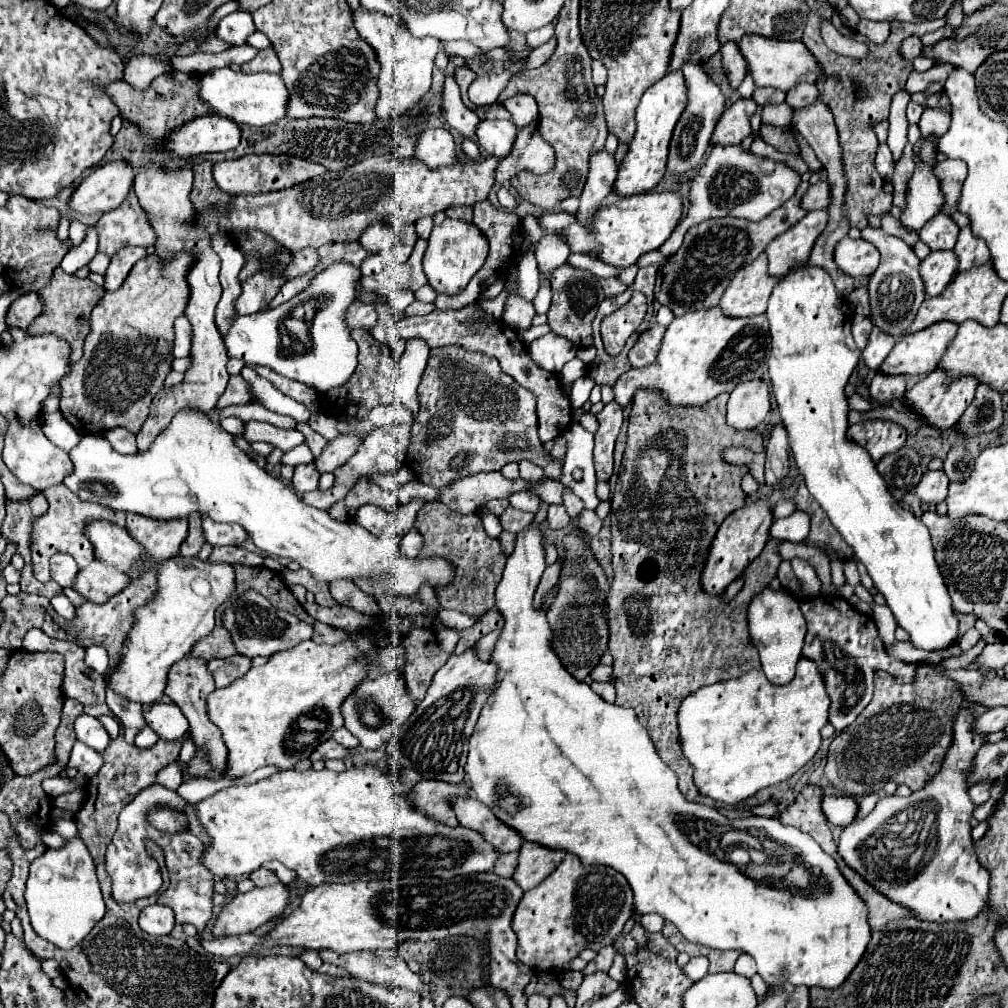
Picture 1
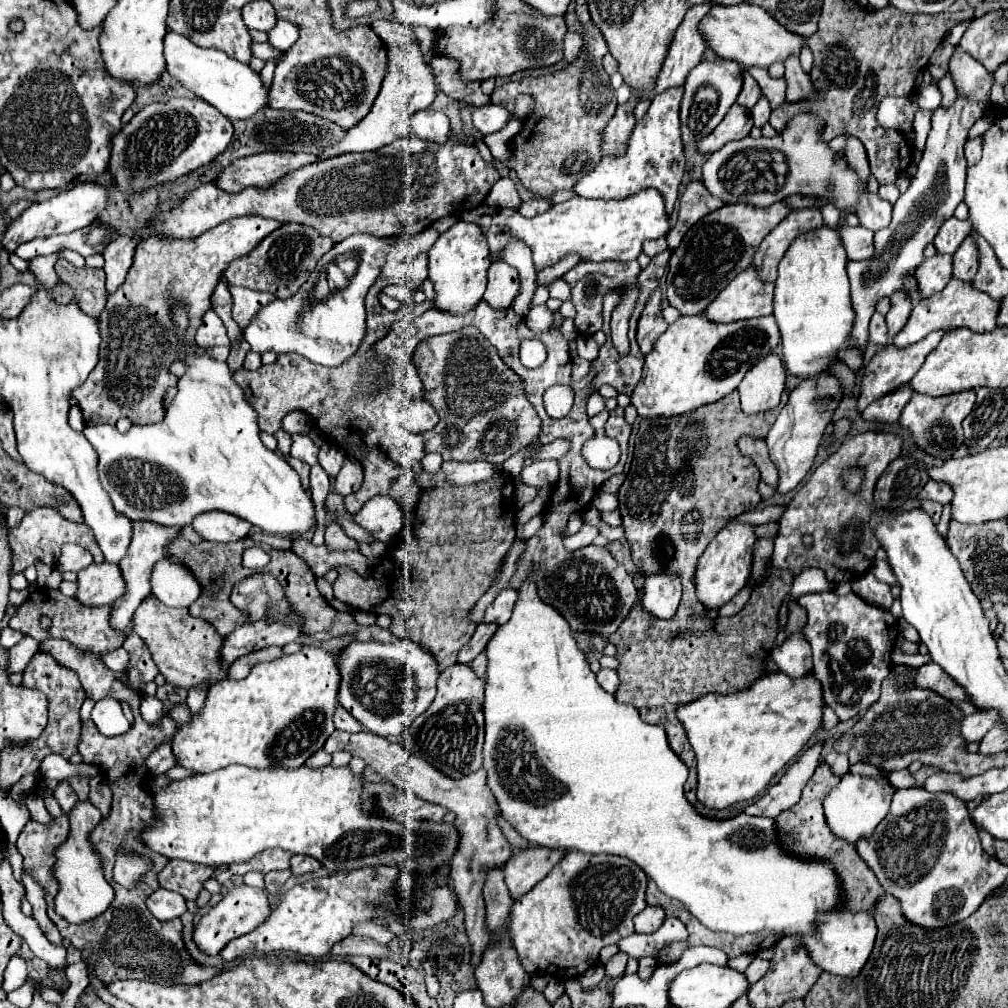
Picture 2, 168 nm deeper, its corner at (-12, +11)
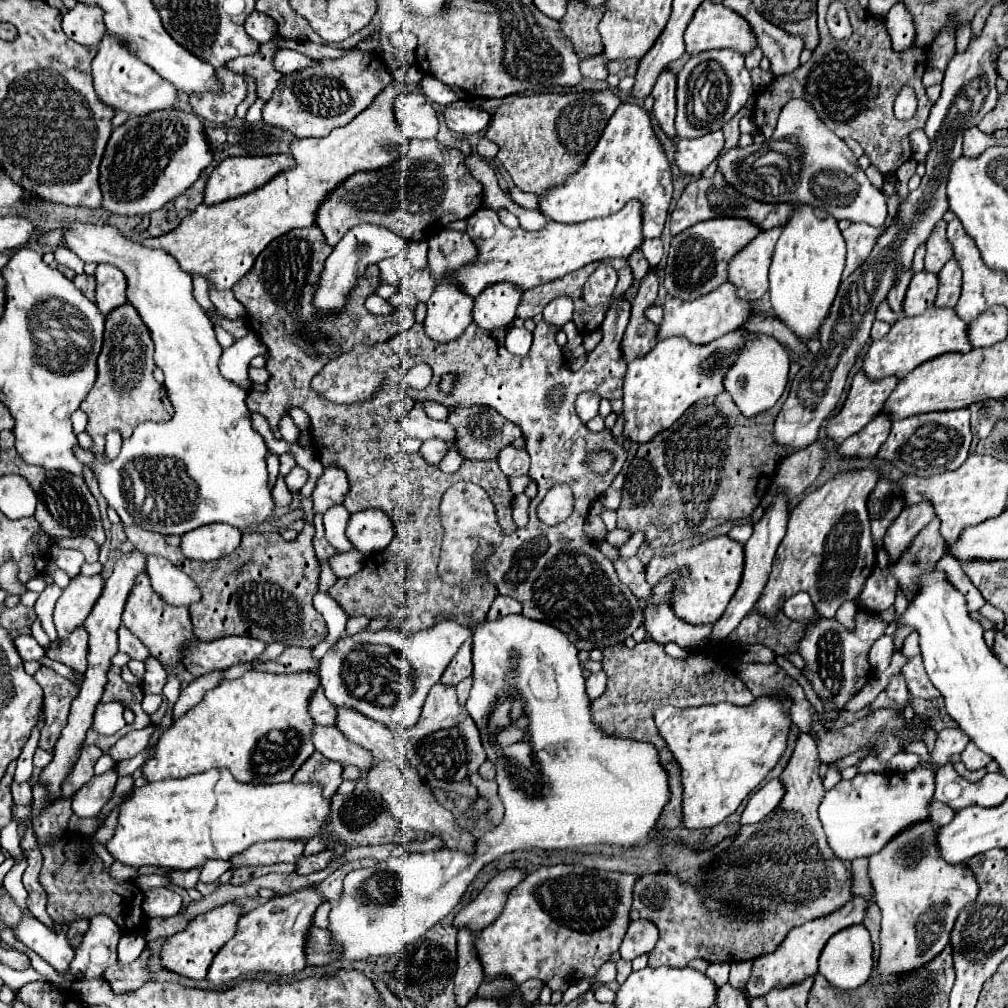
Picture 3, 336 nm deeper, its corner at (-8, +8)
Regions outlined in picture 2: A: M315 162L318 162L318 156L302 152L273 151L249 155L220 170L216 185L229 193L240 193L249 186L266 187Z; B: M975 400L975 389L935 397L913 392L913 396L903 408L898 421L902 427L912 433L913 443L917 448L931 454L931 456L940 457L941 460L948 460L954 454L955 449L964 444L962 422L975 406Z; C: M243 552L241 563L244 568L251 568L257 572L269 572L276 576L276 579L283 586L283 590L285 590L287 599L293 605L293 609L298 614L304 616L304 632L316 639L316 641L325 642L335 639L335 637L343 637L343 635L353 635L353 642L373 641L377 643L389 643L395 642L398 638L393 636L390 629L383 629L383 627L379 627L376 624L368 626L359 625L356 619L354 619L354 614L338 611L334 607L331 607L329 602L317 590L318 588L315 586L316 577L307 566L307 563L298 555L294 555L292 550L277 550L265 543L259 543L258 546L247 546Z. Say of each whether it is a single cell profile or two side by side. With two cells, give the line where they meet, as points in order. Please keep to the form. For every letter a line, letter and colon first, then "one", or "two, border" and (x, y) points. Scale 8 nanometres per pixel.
A: one
B: one
C: two, border (257, 546), (270, 558), (263, 570)

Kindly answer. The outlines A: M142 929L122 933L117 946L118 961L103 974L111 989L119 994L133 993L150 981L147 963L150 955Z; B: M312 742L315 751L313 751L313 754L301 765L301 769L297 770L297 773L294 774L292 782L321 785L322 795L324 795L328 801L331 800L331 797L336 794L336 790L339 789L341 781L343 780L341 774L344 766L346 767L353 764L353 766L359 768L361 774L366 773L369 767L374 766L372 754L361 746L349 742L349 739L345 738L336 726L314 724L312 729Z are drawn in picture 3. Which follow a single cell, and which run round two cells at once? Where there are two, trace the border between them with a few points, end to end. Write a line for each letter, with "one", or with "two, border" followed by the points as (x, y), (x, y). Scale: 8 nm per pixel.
A: two, border (146, 947), (132, 961), (126, 963), (118, 961)
B: two, border (315, 751), (322, 753), (329, 759), (338, 761), (343, 766)

